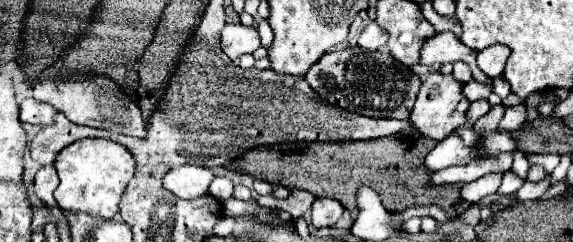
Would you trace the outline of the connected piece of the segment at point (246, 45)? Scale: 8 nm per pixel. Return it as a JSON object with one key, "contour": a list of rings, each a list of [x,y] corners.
{"contour":[[[226,24],[222,30],[222,50],[232,60],[242,54],[252,54],[260,46],[260,36],[256,28],[248,28],[242,24]]]}

